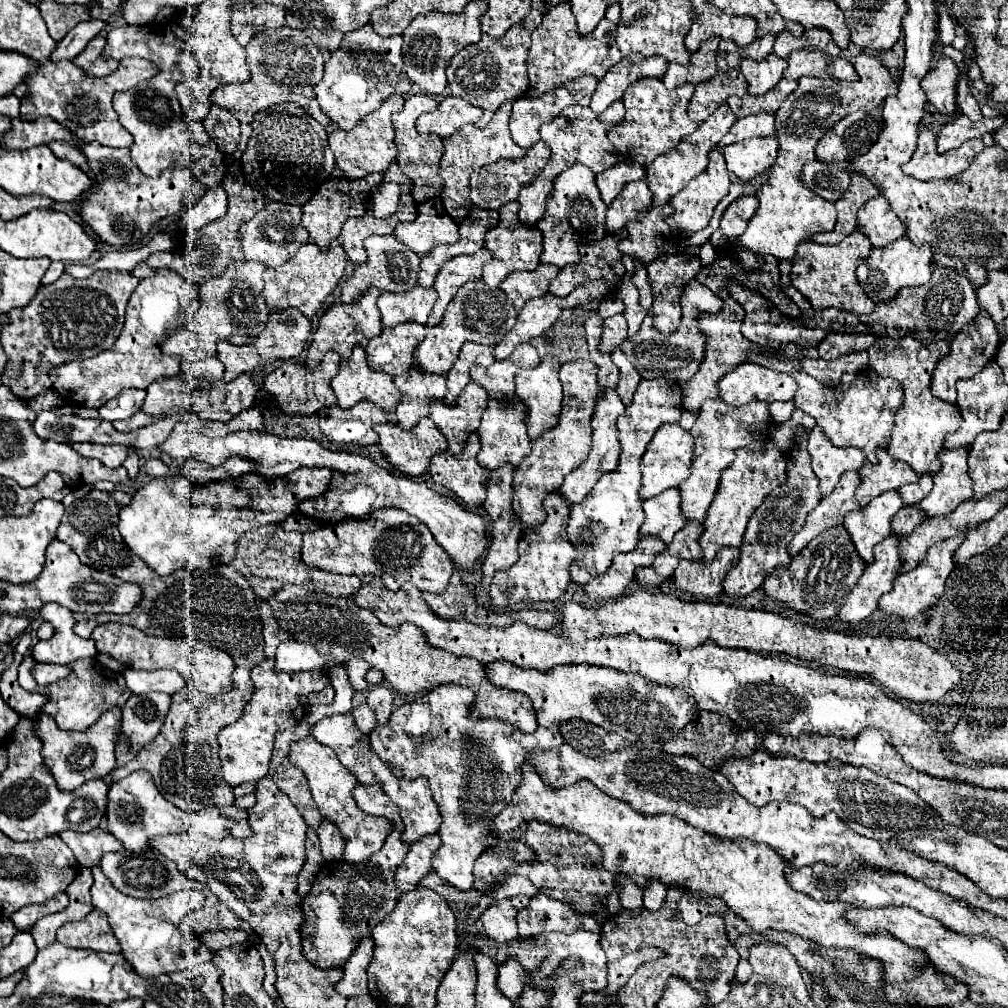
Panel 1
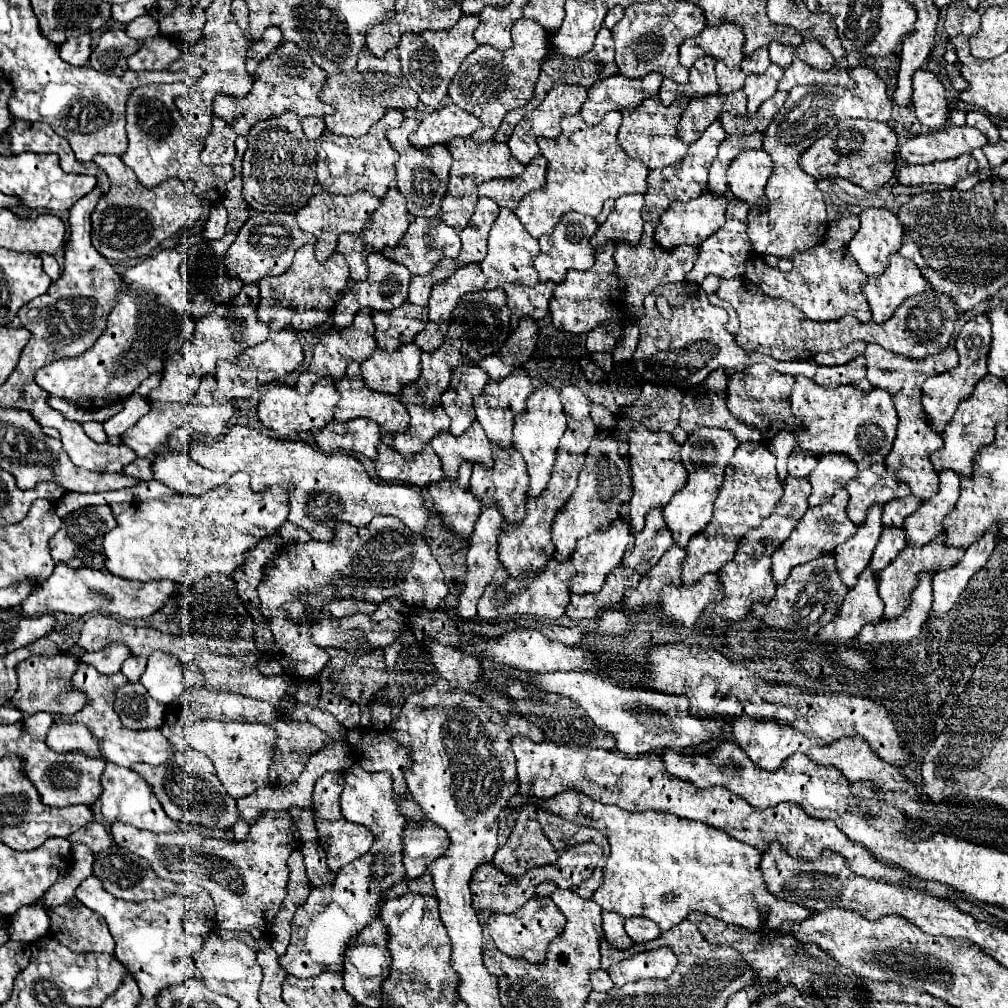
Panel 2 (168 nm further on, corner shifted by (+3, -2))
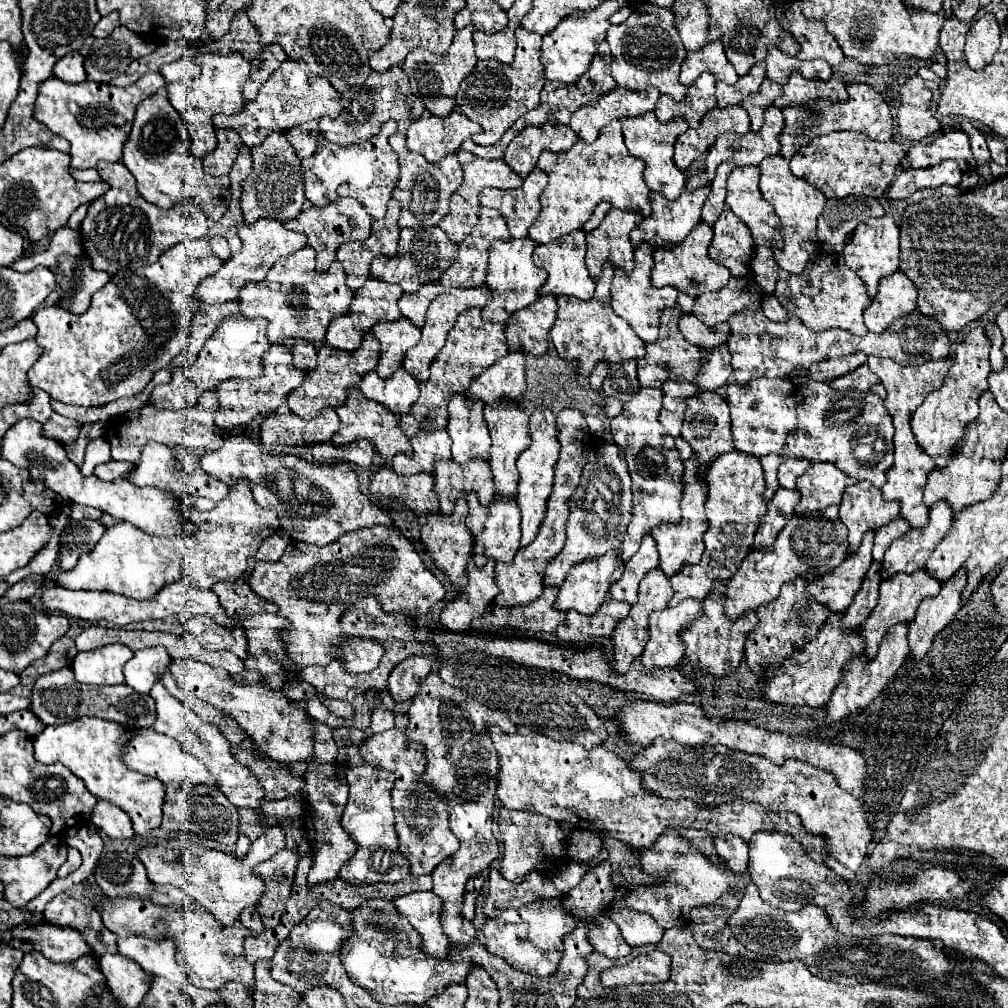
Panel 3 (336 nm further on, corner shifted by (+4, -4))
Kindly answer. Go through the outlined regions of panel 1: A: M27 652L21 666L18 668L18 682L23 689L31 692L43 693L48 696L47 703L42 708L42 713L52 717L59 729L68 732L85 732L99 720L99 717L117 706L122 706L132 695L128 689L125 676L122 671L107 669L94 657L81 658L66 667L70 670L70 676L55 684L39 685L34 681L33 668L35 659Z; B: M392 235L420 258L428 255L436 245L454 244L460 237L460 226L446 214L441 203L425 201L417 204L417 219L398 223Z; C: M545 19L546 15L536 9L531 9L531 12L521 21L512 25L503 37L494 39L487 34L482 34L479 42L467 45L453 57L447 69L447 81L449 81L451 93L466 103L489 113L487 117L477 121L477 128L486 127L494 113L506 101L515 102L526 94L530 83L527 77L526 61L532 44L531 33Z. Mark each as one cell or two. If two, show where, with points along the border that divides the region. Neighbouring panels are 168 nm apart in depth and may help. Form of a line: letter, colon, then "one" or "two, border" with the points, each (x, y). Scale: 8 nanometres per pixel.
A: one
B: one
C: one

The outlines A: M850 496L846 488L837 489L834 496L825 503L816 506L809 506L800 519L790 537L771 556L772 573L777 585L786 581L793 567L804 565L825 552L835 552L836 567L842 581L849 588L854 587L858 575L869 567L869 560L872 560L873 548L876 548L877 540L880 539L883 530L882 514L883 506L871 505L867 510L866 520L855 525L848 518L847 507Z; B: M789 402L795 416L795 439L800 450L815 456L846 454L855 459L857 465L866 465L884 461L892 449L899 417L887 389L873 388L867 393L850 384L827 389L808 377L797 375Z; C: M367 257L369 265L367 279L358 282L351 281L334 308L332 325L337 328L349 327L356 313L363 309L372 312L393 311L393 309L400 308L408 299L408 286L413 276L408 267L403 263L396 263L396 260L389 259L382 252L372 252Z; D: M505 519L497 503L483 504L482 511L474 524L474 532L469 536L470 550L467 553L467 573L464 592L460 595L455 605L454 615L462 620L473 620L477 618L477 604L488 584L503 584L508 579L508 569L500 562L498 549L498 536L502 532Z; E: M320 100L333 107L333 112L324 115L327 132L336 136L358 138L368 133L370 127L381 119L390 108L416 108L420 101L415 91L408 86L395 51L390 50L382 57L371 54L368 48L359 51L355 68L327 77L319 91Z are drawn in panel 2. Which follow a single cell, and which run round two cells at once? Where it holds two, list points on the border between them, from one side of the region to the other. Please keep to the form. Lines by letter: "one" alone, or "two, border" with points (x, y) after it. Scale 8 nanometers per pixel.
A: two, border (857, 525), (853, 533), (844, 542), (841, 542), (834, 549), (835, 551)
B: one
C: one
D: one
E: one

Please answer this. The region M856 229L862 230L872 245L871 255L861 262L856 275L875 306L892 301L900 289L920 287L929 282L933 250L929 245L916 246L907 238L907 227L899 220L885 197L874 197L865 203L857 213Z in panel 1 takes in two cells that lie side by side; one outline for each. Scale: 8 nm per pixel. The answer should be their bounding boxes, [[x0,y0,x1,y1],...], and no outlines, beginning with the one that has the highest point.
[[856,196,907,248],[857,236,932,306]]

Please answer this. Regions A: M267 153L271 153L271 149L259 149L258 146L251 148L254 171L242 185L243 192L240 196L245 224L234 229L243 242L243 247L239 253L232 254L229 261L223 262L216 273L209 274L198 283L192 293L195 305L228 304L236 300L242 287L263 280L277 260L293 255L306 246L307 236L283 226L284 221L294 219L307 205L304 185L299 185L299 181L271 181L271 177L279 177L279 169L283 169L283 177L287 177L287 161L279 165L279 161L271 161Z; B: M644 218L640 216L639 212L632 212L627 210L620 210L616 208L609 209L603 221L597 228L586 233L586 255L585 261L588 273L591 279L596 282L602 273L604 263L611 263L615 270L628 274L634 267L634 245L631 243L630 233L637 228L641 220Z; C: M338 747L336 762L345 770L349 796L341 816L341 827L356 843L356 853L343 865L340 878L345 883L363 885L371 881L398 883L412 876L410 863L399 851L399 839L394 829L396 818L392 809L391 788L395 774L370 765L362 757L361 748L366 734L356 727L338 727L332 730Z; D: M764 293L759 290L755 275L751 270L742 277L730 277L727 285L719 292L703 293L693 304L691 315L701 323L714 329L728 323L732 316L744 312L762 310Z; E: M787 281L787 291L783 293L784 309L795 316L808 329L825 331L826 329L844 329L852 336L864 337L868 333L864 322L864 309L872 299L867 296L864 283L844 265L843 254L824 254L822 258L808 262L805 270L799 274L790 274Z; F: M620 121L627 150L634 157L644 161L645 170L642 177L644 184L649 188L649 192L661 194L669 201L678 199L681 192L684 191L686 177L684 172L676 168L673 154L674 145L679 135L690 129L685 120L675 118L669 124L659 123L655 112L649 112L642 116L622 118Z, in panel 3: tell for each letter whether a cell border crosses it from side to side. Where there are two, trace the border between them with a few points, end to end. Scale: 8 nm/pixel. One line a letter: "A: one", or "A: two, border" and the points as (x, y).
A: two, border (282, 222), (274, 218), (263, 217), (258, 218), (253, 223), (245, 224)
B: one
C: one
D: one
E: one
F: one

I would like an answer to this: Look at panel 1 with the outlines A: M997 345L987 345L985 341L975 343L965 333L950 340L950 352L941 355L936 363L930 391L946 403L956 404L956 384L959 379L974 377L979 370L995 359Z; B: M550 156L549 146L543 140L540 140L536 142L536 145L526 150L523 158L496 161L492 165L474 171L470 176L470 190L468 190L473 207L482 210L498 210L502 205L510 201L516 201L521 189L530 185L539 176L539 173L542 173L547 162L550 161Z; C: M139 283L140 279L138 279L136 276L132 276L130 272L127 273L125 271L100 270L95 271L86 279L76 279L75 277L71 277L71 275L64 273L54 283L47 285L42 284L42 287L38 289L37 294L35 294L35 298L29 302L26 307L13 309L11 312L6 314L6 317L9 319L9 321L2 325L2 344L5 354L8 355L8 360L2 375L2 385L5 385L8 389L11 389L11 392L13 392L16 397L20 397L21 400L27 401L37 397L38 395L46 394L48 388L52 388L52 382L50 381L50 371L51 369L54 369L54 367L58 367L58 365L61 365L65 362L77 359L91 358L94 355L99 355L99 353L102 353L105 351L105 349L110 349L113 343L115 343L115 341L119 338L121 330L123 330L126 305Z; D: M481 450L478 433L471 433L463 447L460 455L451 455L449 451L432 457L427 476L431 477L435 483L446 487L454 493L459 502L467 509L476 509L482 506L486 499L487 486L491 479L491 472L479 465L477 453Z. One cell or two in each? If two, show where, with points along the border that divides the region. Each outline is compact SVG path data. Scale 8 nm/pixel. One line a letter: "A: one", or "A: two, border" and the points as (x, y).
A: one
B: one
C: one
D: one

